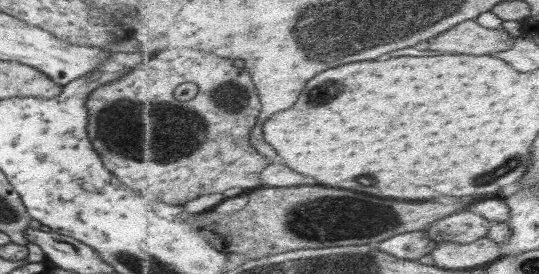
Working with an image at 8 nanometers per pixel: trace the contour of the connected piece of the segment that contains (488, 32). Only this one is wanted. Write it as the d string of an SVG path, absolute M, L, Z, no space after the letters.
M478 20L460 23L430 42L430 51L446 51L460 55L492 55L500 51L508 51L516 38L508 31L486 29Z

